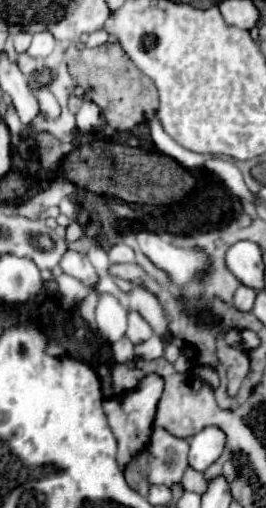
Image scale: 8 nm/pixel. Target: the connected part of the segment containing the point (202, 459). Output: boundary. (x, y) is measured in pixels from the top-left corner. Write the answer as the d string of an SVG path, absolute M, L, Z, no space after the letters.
M206 427L190 437L188 463L196 471L206 471L224 451L226 435L220 427Z

